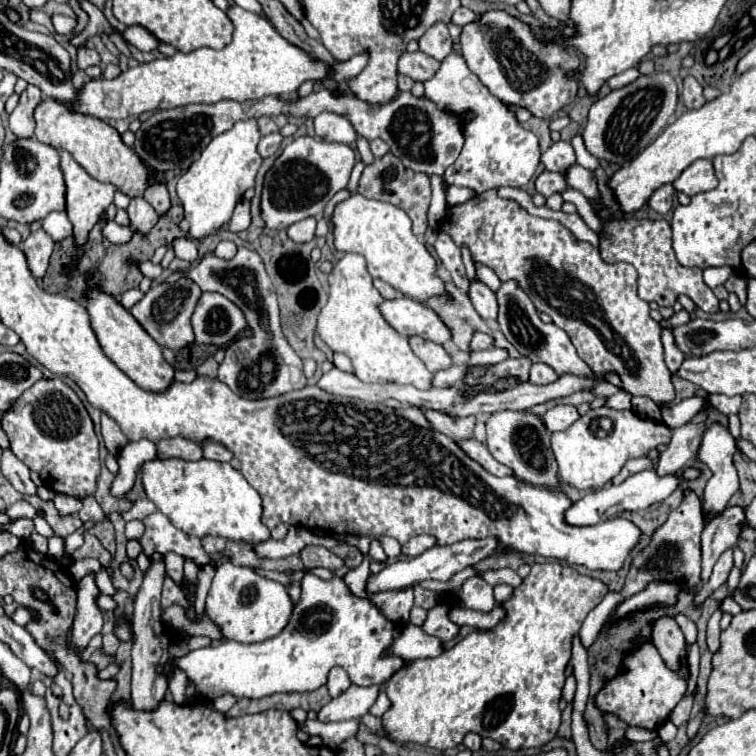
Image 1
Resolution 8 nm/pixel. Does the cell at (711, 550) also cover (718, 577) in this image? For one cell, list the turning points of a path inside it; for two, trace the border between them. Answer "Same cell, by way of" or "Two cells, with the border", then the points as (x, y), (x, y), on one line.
Two cells, with the border (700, 585), (709, 581), (713, 568), (721, 554), (727, 548), (734, 547)

